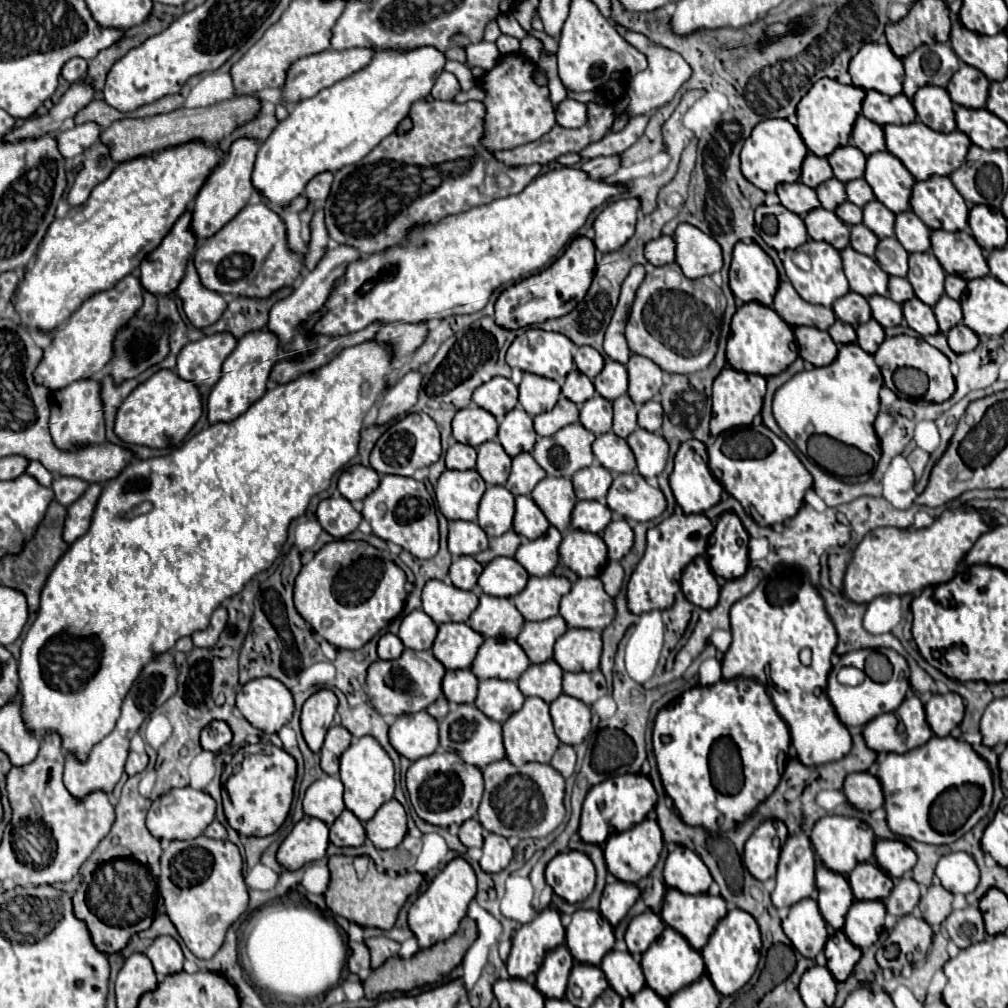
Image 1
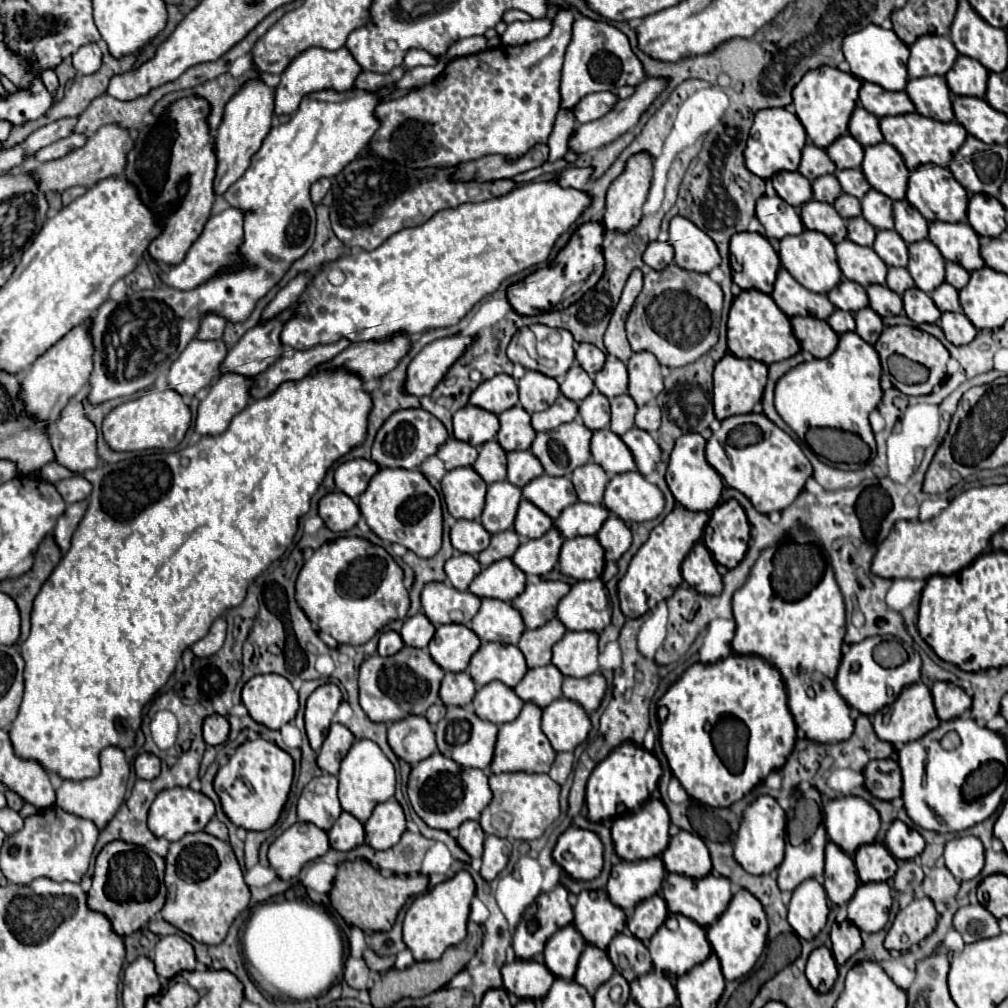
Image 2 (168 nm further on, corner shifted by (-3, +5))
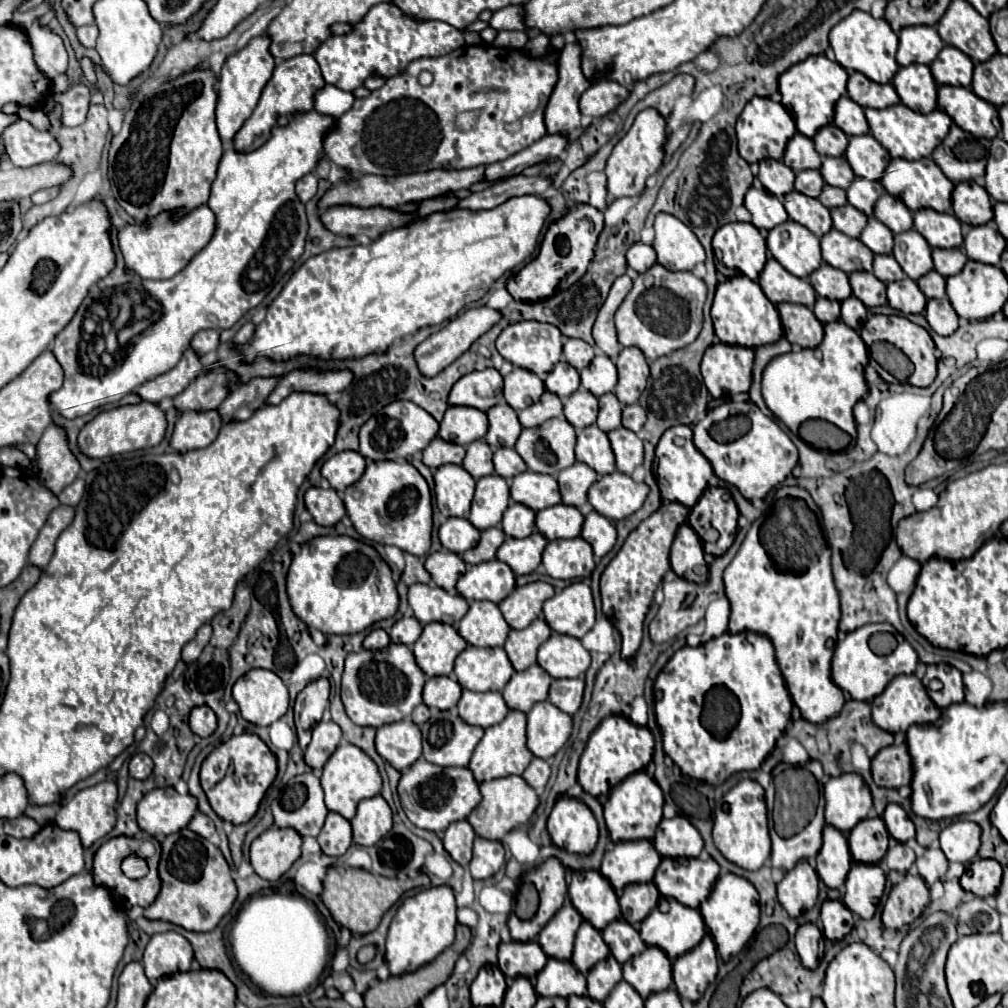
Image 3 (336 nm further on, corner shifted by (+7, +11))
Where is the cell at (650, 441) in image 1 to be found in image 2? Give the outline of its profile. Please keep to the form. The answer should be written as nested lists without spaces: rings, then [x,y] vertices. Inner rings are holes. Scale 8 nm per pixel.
[[[637,427],[629,429],[623,437],[623,443],[629,447],[629,451],[633,453],[633,459],[635,459],[635,465],[637,465],[637,471],[641,475],[649,475],[655,471],[657,467],[657,459],[659,459],[659,447],[655,443],[655,439],[647,433],[647,431],[641,431]]]

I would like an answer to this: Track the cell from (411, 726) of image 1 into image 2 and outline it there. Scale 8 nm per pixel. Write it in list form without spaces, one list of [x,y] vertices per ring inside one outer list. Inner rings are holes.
[[[411,715],[409,719],[391,723],[387,741],[393,753],[409,765],[419,763],[437,751],[433,729],[425,717]]]

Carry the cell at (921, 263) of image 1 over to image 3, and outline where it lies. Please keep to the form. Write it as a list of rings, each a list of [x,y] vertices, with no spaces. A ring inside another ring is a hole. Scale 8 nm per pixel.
[[[915,229],[905,231],[895,235],[895,249],[893,255],[901,269],[909,275],[909,279],[919,281],[919,277],[927,275],[933,269],[933,259],[931,259],[931,247],[923,239],[921,233]]]

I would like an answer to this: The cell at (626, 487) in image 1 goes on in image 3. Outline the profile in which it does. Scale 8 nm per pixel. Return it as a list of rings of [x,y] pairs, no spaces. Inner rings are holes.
[[[615,471],[603,475],[603,479],[595,481],[589,489],[589,503],[601,515],[611,521],[619,521],[635,513],[643,507],[647,499],[649,487],[641,481],[633,481],[629,475]]]

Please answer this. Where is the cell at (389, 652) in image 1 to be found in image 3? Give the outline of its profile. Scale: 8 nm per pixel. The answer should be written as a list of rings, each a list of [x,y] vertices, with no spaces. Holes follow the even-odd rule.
[[[373,629],[367,637],[365,637],[365,641],[363,641],[363,647],[365,649],[383,649],[383,647],[387,647],[389,645],[389,635],[383,631],[383,629]]]

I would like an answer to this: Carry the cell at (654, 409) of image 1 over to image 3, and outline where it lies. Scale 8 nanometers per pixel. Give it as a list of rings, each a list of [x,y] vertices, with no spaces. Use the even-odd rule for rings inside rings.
[[[639,403],[623,407],[623,427],[639,433],[645,425],[645,419],[647,419],[647,413]]]

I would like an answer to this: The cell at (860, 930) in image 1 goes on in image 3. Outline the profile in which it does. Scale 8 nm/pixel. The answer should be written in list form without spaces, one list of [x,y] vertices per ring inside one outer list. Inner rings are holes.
[[[855,863],[847,875],[845,887],[845,907],[861,919],[871,919],[875,915],[877,901],[885,889],[885,875],[879,865]]]

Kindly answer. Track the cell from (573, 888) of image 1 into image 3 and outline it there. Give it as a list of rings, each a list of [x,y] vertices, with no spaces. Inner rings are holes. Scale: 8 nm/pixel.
[[[569,795],[557,799],[547,821],[547,831],[555,845],[575,855],[593,853],[599,837],[597,821],[589,807]]]

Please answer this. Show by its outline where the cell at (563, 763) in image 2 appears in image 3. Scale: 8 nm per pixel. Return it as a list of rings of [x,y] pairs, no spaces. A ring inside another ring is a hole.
[[[535,757],[531,761],[531,765],[525,769],[523,773],[523,779],[537,791],[543,791],[543,787],[547,785],[549,781],[549,775],[551,775],[551,765],[545,761],[545,759],[539,759]]]

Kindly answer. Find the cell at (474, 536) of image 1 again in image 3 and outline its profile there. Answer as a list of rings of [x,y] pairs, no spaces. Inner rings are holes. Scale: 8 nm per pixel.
[[[449,517],[439,529],[439,539],[445,549],[461,555],[477,545],[479,529],[475,529],[467,519]]]

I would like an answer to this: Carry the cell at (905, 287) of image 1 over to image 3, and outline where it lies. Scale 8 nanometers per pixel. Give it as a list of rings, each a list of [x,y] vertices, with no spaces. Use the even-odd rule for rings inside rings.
[[[875,255],[873,275],[887,285],[887,283],[891,283],[891,281],[903,279],[905,273],[903,273],[903,269],[899,267],[899,263],[895,261],[893,255]]]

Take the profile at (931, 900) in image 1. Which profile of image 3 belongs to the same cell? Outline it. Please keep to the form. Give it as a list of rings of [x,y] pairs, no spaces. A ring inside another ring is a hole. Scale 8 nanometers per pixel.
[[[927,849],[923,857],[915,861],[919,875],[927,881],[927,885],[933,885],[935,881],[943,881],[947,873],[947,859],[941,849]]]

